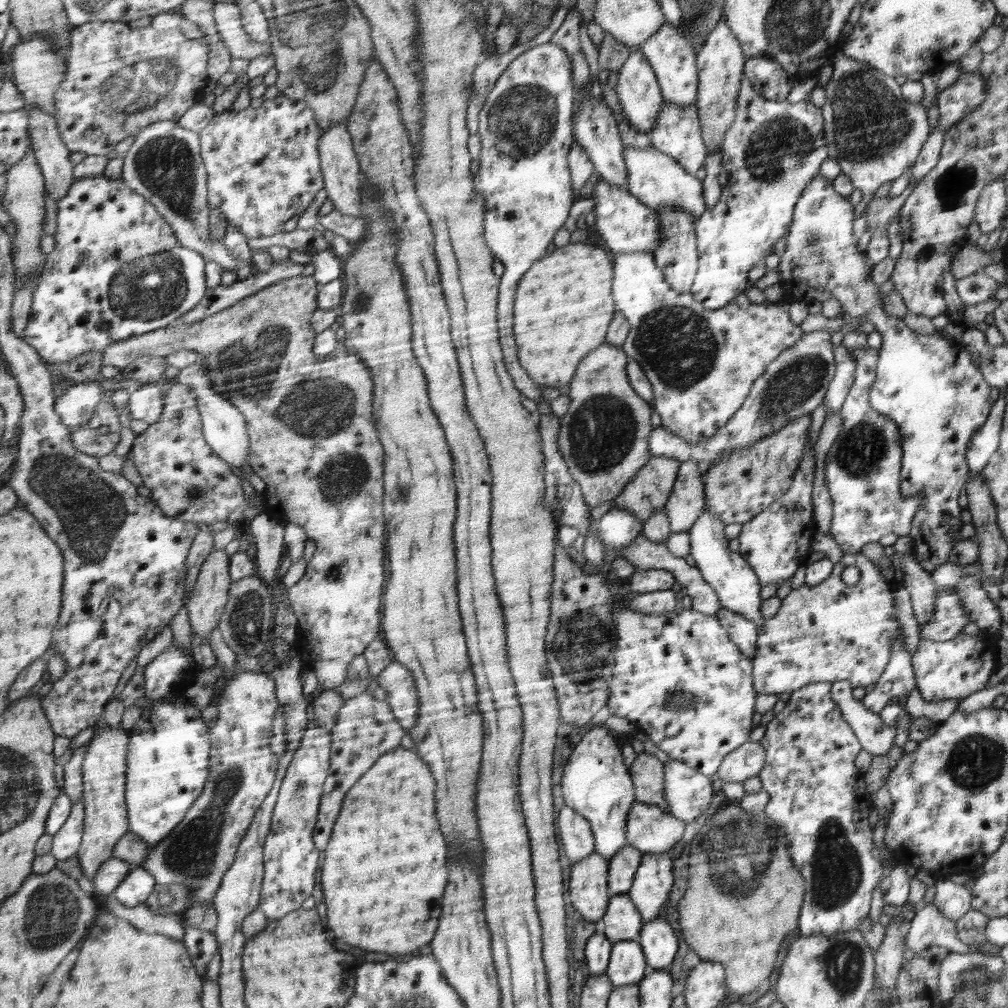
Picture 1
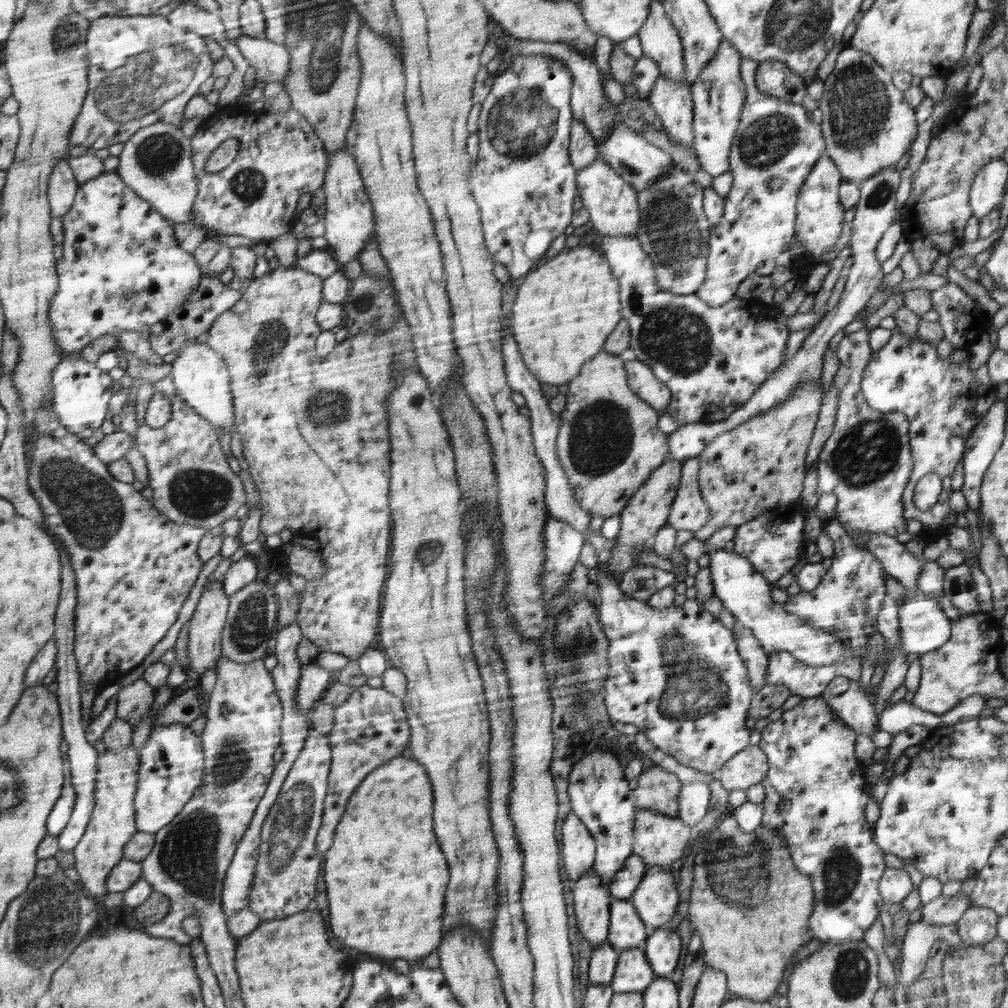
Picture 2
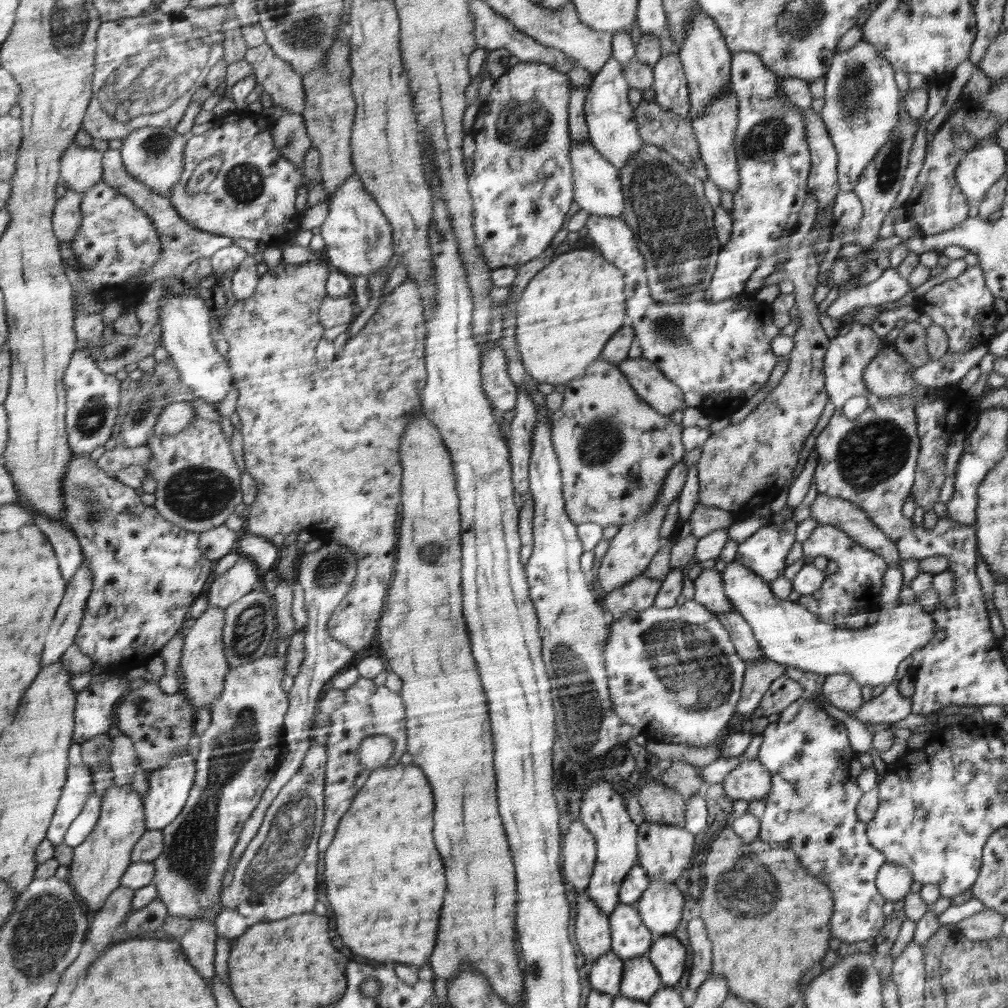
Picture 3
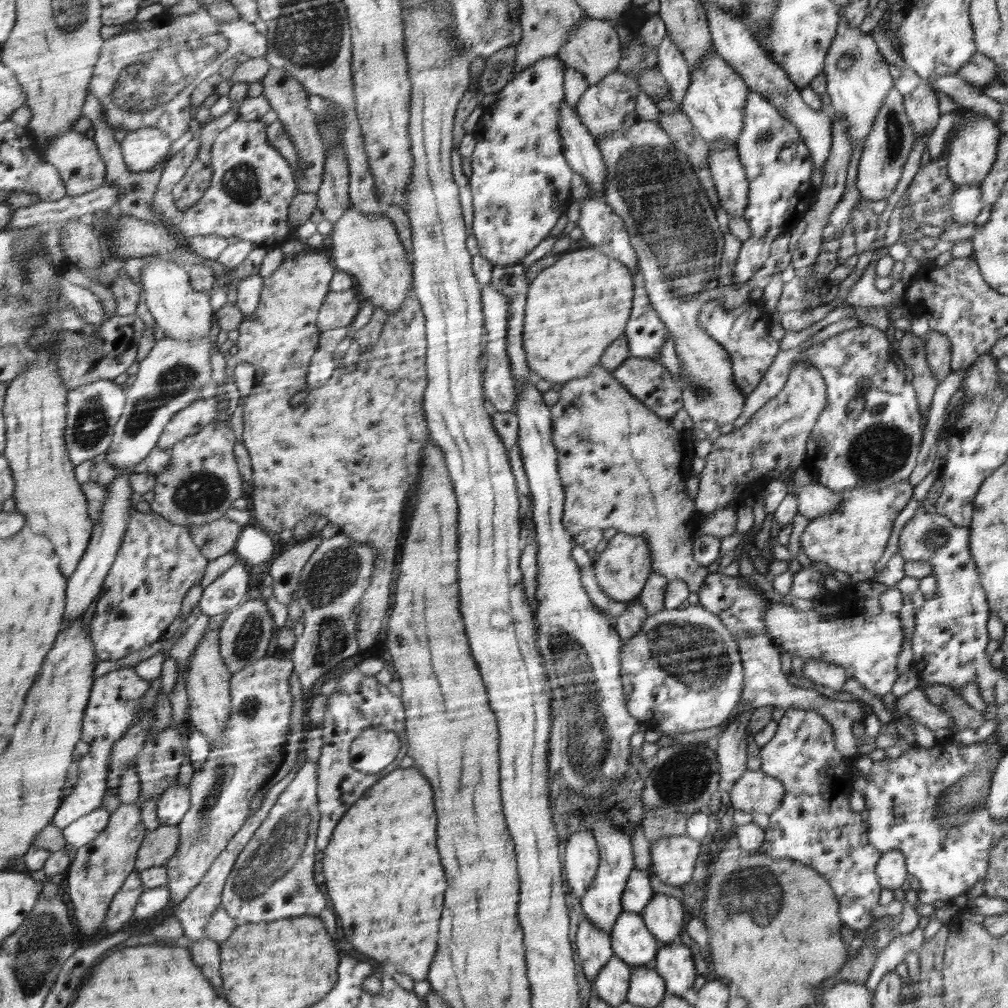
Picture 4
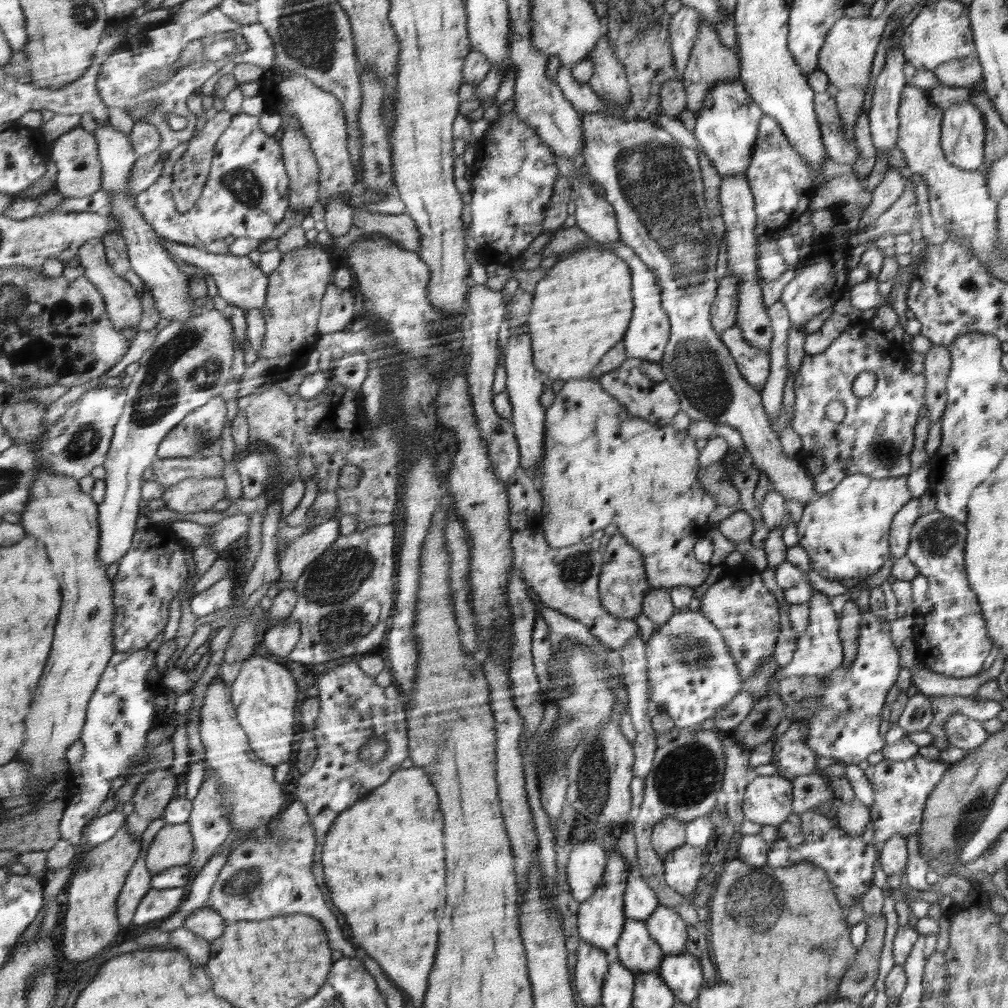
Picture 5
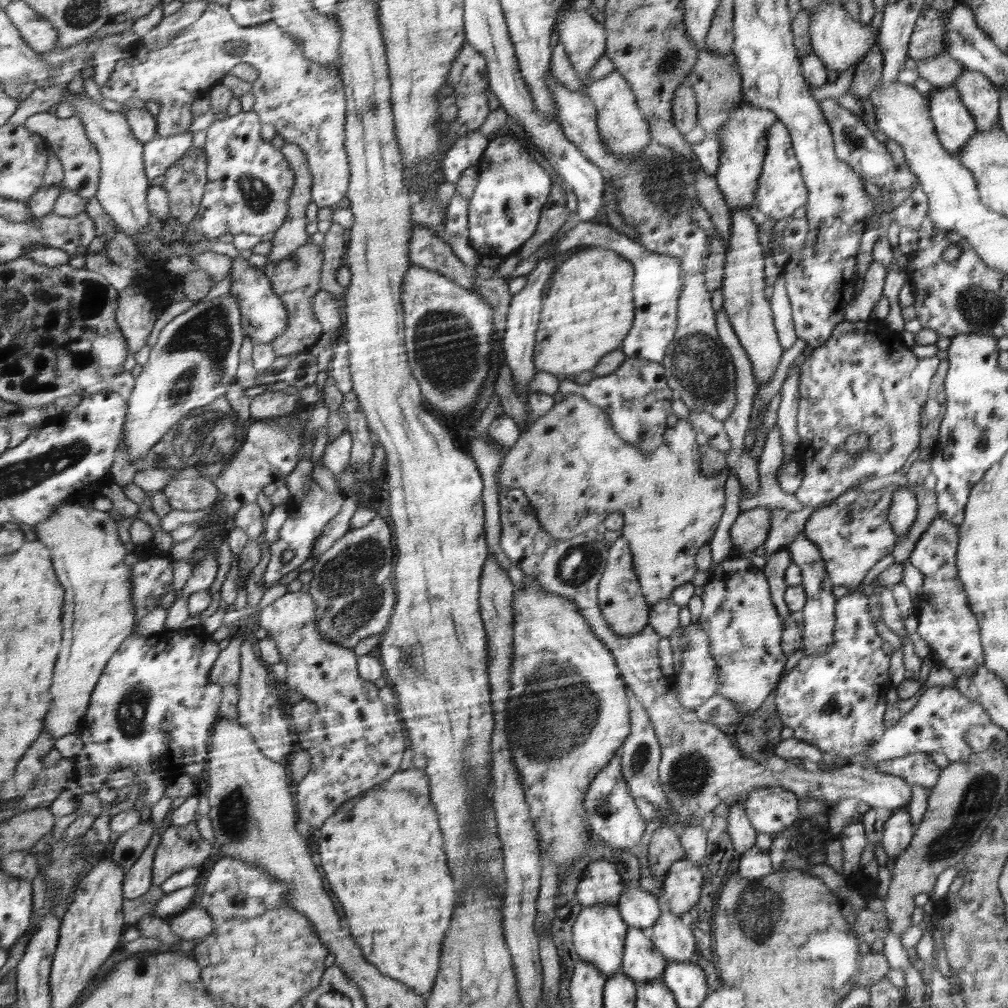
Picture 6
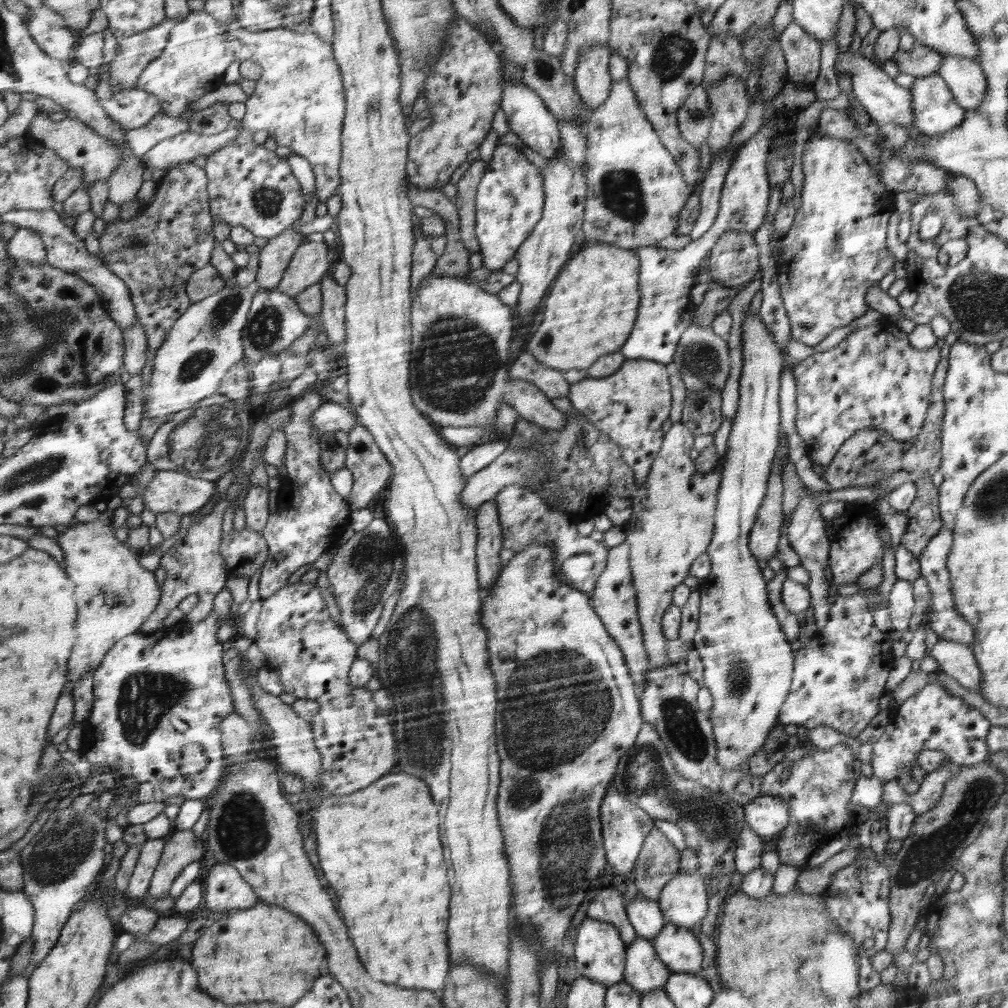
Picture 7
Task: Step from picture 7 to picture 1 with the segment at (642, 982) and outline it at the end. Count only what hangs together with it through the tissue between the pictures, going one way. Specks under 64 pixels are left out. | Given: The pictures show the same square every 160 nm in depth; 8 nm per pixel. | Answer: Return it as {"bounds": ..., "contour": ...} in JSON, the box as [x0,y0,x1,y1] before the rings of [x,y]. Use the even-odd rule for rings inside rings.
{"bounds":[602,895,643,942],"contour":[[[627,895],[612,896],[607,913],[602,918],[606,928],[604,935],[611,942],[637,940],[643,931],[640,914]]]}

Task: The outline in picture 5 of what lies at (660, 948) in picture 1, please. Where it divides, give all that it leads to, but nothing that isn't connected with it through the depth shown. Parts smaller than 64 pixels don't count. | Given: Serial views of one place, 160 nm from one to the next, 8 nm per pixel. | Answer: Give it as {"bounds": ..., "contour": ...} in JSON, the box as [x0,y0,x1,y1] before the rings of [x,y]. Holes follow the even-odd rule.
{"bounds":[658,953,702,1005],"contour":[[[691,953],[665,955],[658,973],[679,1003],[689,1005],[698,998],[702,988],[702,968]]]}

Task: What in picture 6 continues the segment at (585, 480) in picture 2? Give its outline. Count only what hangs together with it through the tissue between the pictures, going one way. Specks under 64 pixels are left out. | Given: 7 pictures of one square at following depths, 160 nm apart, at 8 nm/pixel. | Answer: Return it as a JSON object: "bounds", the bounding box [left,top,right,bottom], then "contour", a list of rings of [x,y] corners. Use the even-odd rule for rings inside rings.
{"bounds":[497,396,726,606],"contour":[[[560,396],[556,401],[554,410],[548,415],[542,416],[542,418],[535,418],[533,424],[528,427],[528,430],[520,434],[512,448],[504,455],[497,473],[499,490],[521,488],[525,492],[527,499],[531,502],[531,505],[535,508],[540,527],[550,533],[556,541],[570,541],[576,536],[585,535],[589,530],[596,530],[597,526],[602,524],[603,520],[614,511],[621,512],[625,520],[622,537],[630,544],[631,552],[634,554],[634,572],[637,574],[639,584],[642,586],[643,595],[647,597],[647,603],[650,606],[655,605],[666,598],[670,598],[675,588],[690,583],[690,580],[694,578],[694,574],[697,571],[695,565],[696,553],[700,550],[701,546],[711,542],[719,526],[720,516],[724,512],[724,480],[726,480],[726,476],[723,475],[724,472],[719,476],[711,476],[710,478],[700,474],[700,458],[702,458],[702,454],[698,454],[698,446],[696,446],[694,438],[696,438],[696,432],[692,430],[692,424],[686,419],[680,419],[676,426],[668,428],[667,435],[664,436],[664,444],[661,444],[648,456],[648,454],[640,452],[640,448],[636,445],[630,444],[618,436],[607,412],[598,408],[598,406],[588,404],[582,396]]]}

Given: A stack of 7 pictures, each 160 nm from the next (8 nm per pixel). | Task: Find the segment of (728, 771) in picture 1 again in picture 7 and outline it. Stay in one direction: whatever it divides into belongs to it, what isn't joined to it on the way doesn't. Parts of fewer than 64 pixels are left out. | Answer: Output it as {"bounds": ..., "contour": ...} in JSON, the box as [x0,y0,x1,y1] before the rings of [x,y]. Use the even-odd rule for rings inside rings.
{"bounds":[745,794,791,841],"contour":[[[761,794],[745,807],[749,827],[765,841],[781,834],[790,822],[791,809],[779,796]]]}

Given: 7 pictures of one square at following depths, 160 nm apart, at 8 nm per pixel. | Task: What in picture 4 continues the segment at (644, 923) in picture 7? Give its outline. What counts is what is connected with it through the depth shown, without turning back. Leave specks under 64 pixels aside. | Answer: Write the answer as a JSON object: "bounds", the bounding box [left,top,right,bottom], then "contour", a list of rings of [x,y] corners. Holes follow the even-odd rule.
{"bounds":[623,870,654,914],"contour":[[[636,870],[628,880],[627,889],[623,892],[623,910],[641,914],[648,902],[654,898],[649,870]]]}

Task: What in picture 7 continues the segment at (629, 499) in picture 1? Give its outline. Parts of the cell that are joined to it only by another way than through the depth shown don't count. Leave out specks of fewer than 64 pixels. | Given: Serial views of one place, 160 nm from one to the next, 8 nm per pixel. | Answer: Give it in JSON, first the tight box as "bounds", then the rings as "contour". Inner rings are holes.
{"bounds":[591,543,649,692],"contour":[[[624,543],[609,547],[606,567],[596,581],[591,605],[594,612],[601,617],[610,635],[619,643],[624,653],[624,660],[635,678],[638,692],[646,690],[649,677],[649,666],[646,646],[643,644],[643,629],[638,616],[638,598],[632,586],[631,568],[629,565],[630,545]]]}

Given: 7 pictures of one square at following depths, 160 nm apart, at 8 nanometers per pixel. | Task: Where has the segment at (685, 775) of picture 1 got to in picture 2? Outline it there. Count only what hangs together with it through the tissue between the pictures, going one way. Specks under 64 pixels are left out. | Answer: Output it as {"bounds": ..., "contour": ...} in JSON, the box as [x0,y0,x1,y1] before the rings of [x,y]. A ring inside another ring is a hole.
{"bounds":[679,781,709,827],"contour":[[[702,781],[683,783],[679,795],[679,819],[689,827],[696,826],[708,812],[709,798],[709,783]]]}

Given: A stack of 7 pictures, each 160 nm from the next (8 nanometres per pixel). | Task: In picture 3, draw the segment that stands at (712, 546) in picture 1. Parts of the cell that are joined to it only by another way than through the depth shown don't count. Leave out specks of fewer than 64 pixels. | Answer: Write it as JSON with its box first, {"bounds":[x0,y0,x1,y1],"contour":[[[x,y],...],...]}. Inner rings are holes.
{"bounds":[722,561,935,686],"contour":[[[732,561],[722,572],[724,589],[734,604],[735,611],[739,612],[751,626],[754,638],[761,646],[765,658],[783,664],[788,668],[798,668],[826,676],[844,673],[848,674],[861,686],[878,686],[892,683],[897,675],[898,664],[907,656],[911,656],[919,648],[924,648],[935,636],[935,617],[917,602],[912,604],[899,603],[894,610],[875,610],[865,615],[865,627],[862,629],[840,628],[826,624],[815,614],[789,599],[777,597],[768,581],[758,576],[753,570],[743,564]]]}

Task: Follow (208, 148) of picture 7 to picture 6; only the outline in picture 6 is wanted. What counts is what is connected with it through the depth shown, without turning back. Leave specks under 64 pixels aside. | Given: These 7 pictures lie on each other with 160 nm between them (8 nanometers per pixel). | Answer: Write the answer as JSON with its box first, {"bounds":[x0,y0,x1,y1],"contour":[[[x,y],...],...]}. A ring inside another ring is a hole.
{"bounds":[146,132,194,180],"contour":[[[191,132],[168,137],[157,136],[146,145],[147,175],[151,180],[166,175],[192,147],[194,147],[194,136]]]}

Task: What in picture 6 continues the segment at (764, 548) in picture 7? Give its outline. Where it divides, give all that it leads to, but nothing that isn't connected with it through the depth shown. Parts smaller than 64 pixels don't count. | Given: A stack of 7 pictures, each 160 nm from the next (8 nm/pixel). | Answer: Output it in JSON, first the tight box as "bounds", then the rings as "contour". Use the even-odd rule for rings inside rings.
{"bounds":[730,507,772,552],"contour":[[[756,507],[741,512],[730,528],[730,539],[741,551],[754,552],[766,542],[770,522],[772,522],[770,507]]]}

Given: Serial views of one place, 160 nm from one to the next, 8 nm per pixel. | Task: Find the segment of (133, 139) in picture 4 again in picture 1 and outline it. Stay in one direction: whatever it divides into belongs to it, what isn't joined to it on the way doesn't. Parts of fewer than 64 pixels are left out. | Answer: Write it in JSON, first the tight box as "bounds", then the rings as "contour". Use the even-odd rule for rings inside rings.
{"bounds":[123,120,242,272],"contour":[[[169,120],[160,121],[156,124],[147,126],[137,135],[131,149],[124,154],[125,169],[123,179],[127,181],[131,188],[152,201],[156,208],[163,213],[164,218],[175,228],[180,242],[188,248],[196,249],[203,253],[210,261],[219,262],[225,270],[238,272],[242,261],[232,254],[226,246],[224,239],[213,243],[211,231],[211,201],[209,189],[209,170],[203,157],[203,140],[201,133],[194,132],[189,128],[184,128],[179,121]]]}

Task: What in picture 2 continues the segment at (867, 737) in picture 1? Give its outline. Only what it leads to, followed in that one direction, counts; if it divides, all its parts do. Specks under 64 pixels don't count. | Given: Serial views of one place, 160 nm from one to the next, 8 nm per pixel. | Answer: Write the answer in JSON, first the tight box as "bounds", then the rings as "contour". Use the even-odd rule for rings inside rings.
{"bounds":[822,676,880,737],"contour":[[[840,676],[828,684],[822,695],[845,725],[873,737],[880,713],[860,688],[859,681]]]}

